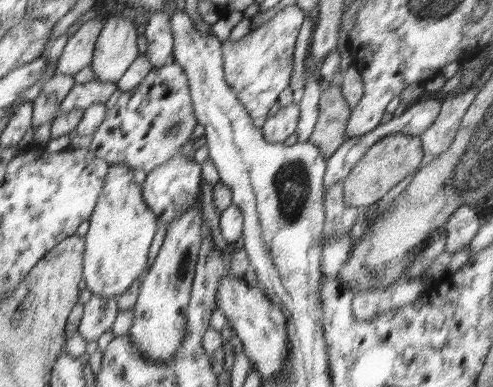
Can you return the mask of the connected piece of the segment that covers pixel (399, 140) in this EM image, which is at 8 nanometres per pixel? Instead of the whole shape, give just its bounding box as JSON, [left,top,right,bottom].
[342,133,423,209]

